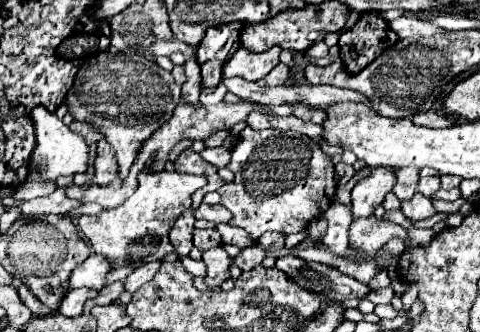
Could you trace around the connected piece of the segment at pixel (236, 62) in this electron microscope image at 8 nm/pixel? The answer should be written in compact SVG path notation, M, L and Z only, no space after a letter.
M240 47L228 59L228 63L224 63L222 79L230 79L230 77L242 77L246 81L264 79L280 63L278 55L280 55L278 47L272 47L270 51L264 53L250 53Z

